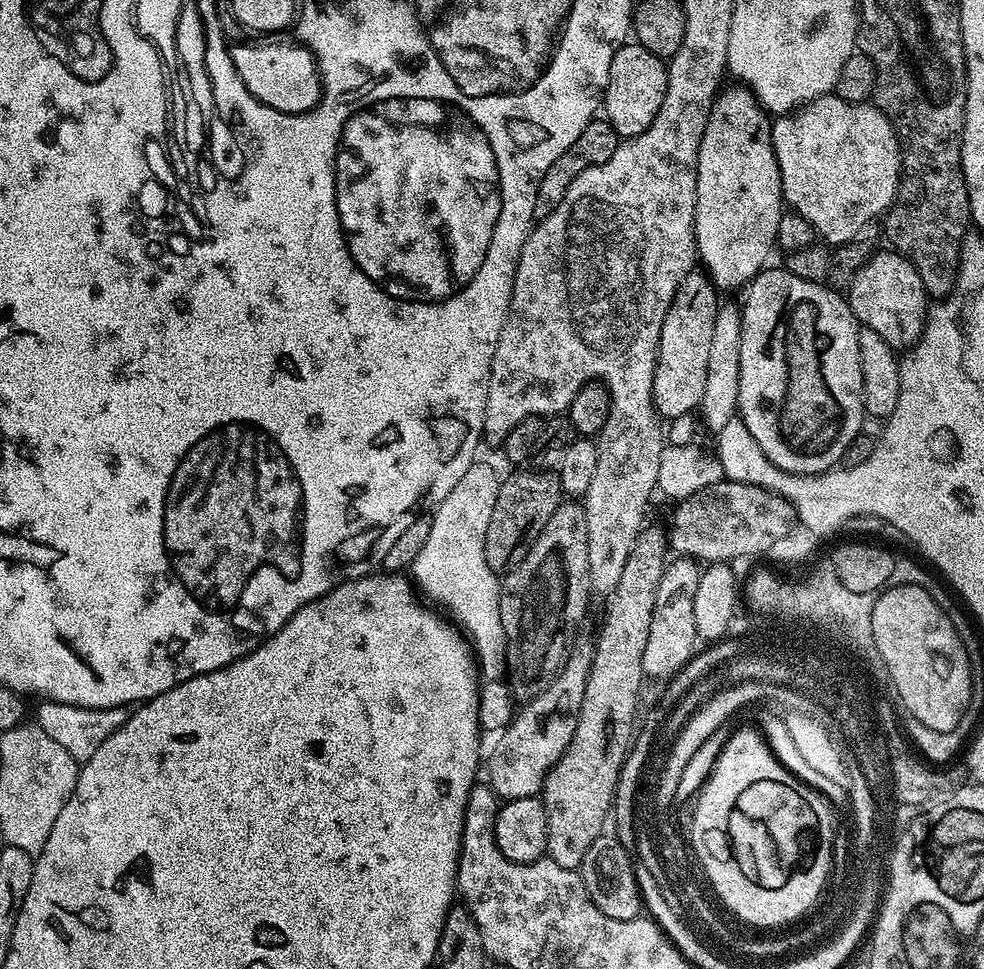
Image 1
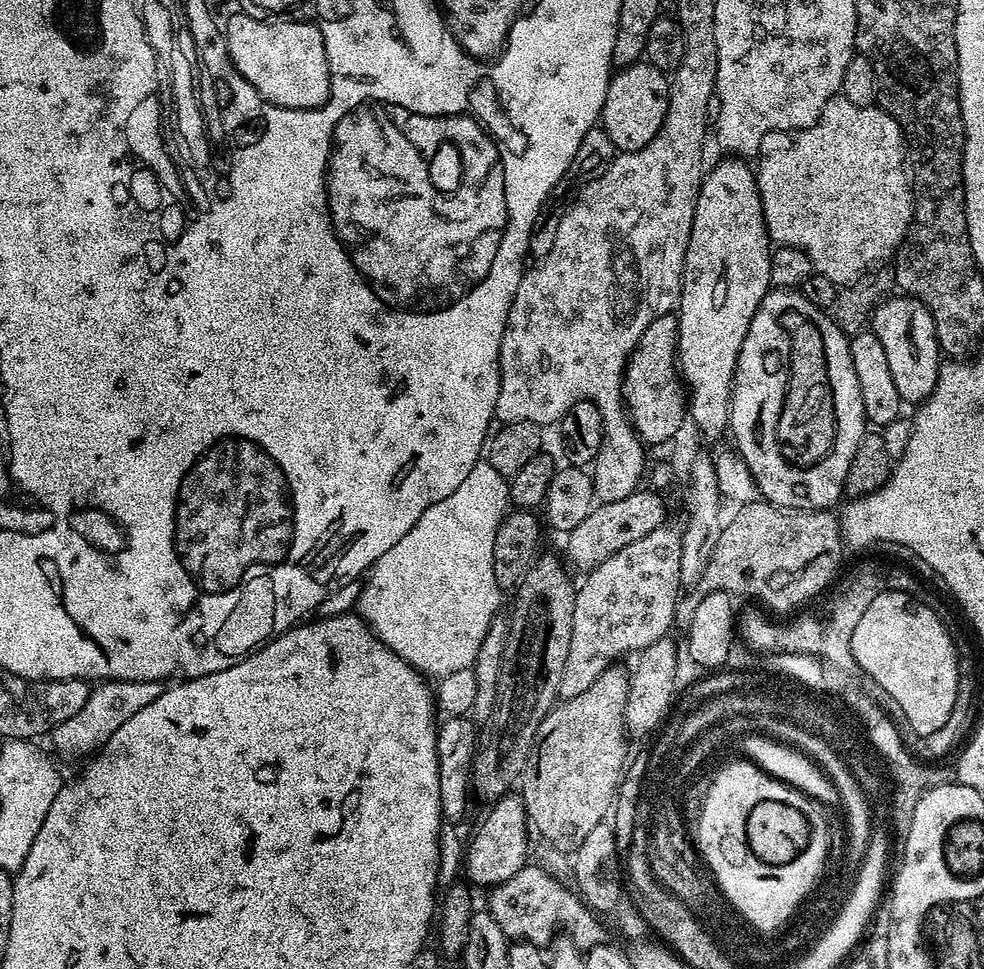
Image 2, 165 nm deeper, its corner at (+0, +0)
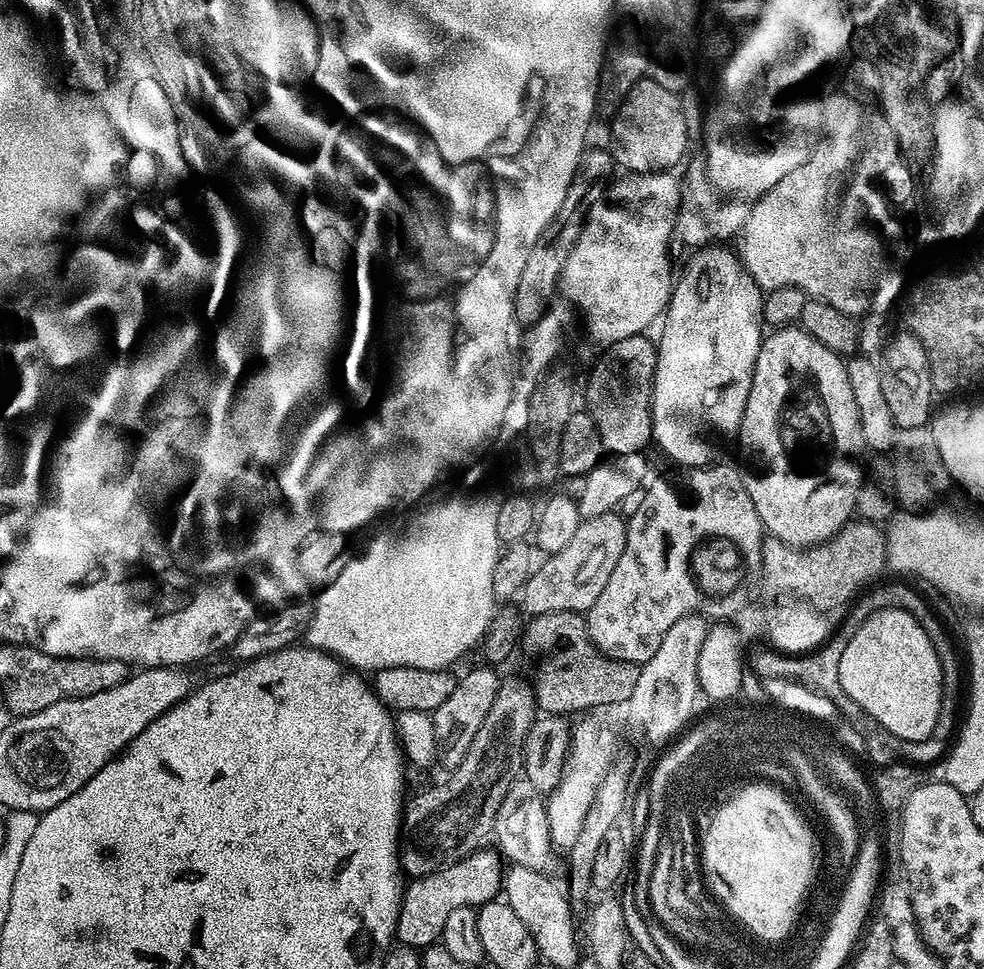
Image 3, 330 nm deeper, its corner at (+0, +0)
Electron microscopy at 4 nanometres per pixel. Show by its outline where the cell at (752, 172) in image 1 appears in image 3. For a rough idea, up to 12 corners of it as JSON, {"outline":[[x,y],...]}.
{"outline":[[693,251],[664,309],[652,444],[681,469],[737,435],[765,293]]}

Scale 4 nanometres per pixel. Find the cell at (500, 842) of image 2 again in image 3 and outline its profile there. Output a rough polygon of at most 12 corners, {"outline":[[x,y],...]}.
{"outline":[[477,850],[407,881],[396,940],[440,940],[453,910],[501,895],[505,861]]}

